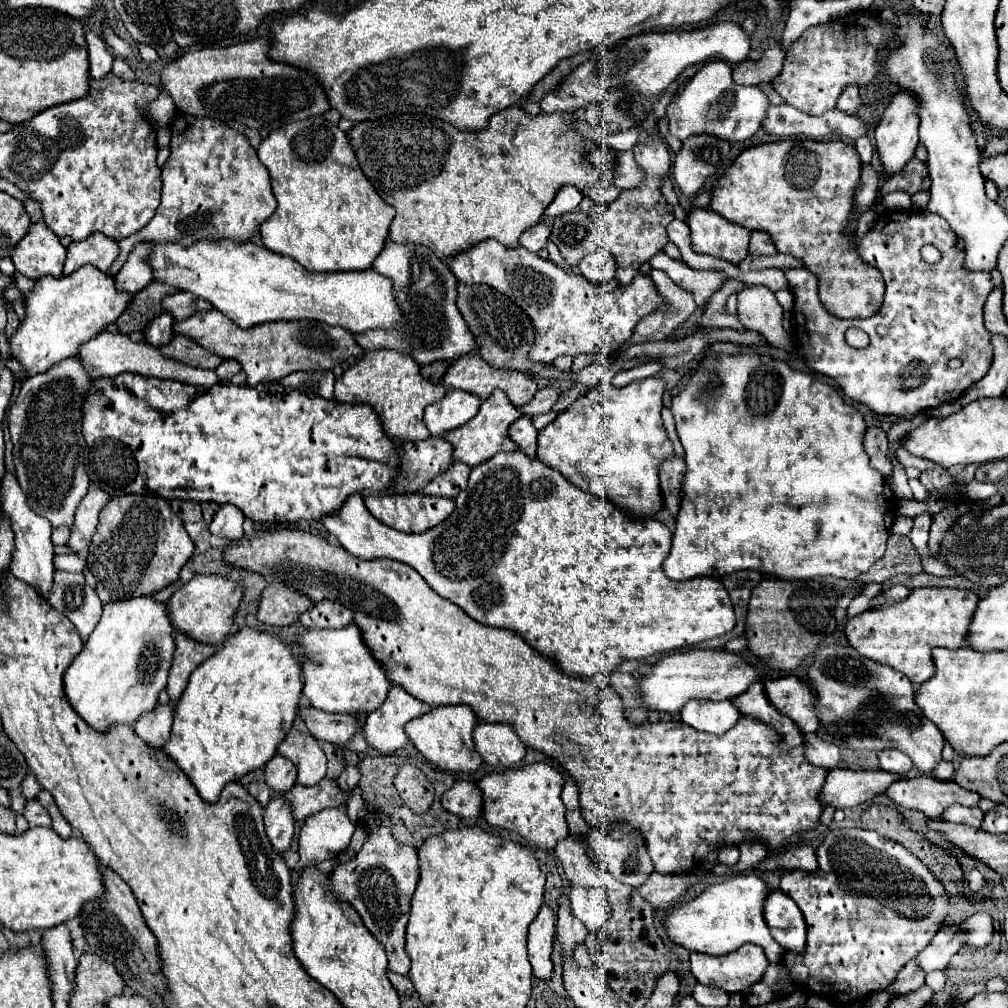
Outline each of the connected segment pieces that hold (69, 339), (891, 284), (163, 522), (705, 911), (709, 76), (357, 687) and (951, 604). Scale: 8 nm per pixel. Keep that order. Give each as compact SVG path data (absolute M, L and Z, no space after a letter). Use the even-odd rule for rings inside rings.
M83 266L75 274L63 276L63 278L45 276L37 280L35 290L25 296L25 320L21 322L17 334L9 340L11 352L25 366L29 376L47 372L47 368L51 368L55 362L75 356L79 352L81 342L91 340L95 334L99 334L99 330L105 330L109 324L117 322L123 310L127 310L127 306L131 304L131 298L133 294L129 296L129 294L123 294L123 290L115 290L113 276L107 272L95 270L95 266Z
M893 210L879 214L869 232L859 242L857 252L863 262L879 268L887 290L881 310L865 320L835 318L819 302L817 276L805 266L787 270L785 276L795 296L793 316L797 322L799 354L805 356L807 366L815 372L833 378L851 400L865 404L875 414L897 416L897 418L907 418L917 412L937 408L945 402L953 402L971 384L979 382L989 372L993 362L991 332L985 328L983 322L983 302L987 300L987 294L993 290L993 284L987 272L969 272L963 268L963 252L957 252L955 244L957 244L955 232L937 214L925 214L921 210L909 210L909 212ZM925 244L933 244L941 250L943 258L939 264L927 264L921 258L919 250ZM851 326L861 328L863 332L869 334L871 344L867 348L857 350L845 342L843 334Z
M125 494L111 498L99 514L99 526L89 546L87 568L97 580L97 594L101 602L113 602L123 598L135 598L143 594L155 594L161 588L173 584L179 578L179 570L191 558L195 544L187 534L183 522L175 518L169 502L155 494Z
M735 874L719 884L707 886L695 900L685 902L677 910L669 910L665 930L671 942L703 954L723 956L751 942L765 948L769 962L781 962L783 948L773 940L763 918L763 906L771 888L755 874Z
M709 62L667 106L669 132L681 142L699 134L711 134L727 142L743 142L761 128L761 120L765 116L767 106L769 100L757 86L735 84L731 78L731 68L725 62Z
M349 624L339 630L307 630L301 634L299 644L309 658L303 664L303 694L311 700L313 708L337 714L369 714L385 702L391 682L387 680L383 664L375 660L373 652L363 642L359 626Z
M915 588L903 600L885 604L881 608L865 610L859 616L853 616L845 634L851 646L875 662L887 664L901 674L905 674L913 684L923 684L935 676L935 664L931 650L937 646L943 648L961 648L967 642L971 618L977 610L979 596L973 590L963 588Z

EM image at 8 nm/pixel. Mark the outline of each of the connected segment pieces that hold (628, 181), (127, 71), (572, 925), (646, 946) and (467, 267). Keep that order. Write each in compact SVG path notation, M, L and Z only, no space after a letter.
M631 150L619 152L619 164L615 170L613 184L617 188L635 188L635 186L641 186L643 178L645 178L645 174L643 174L643 170L639 170L639 166L633 158L633 152Z
M115 58L113 67L112 67L112 72L115 76L127 81L137 80L130 66L122 58Z
M563 894L559 898L559 910L557 910L557 942L561 944L561 954L563 958L573 958L573 952L579 944L585 942L587 928L571 914L569 898Z
M613 882L607 890L611 898L611 918L597 932L599 936L599 954L591 954L597 966L617 980L643 980L645 986L655 986L655 978L661 976L667 968L677 970L677 956L669 954L669 948L663 944L657 934L653 908L637 894L635 888L629 888L621 882Z
M497 240L477 242L445 262L457 280L497 288L529 314L535 326L535 346L531 348L529 358L535 362L551 364L561 354L609 356L631 338L635 324L643 316L663 306L649 276L639 274L631 284L619 286L613 292L603 292L587 278L563 272L551 260L543 260L521 246L505 248Z

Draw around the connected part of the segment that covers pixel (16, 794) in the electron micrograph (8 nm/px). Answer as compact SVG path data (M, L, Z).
M17 788L15 790L9 791L9 796L10 796L10 808L14 810L16 814L23 814L26 799L24 802L24 796L22 795L21 789Z

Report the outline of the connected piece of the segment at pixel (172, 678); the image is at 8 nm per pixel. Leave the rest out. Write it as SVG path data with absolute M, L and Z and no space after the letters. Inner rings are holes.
M175 632L175 644L177 644L177 650L175 650L173 666L169 670L169 684L167 684L167 692L169 692L169 698L173 704L183 694L191 672L203 660L207 660L211 654L215 654L215 646L201 644L183 632Z

